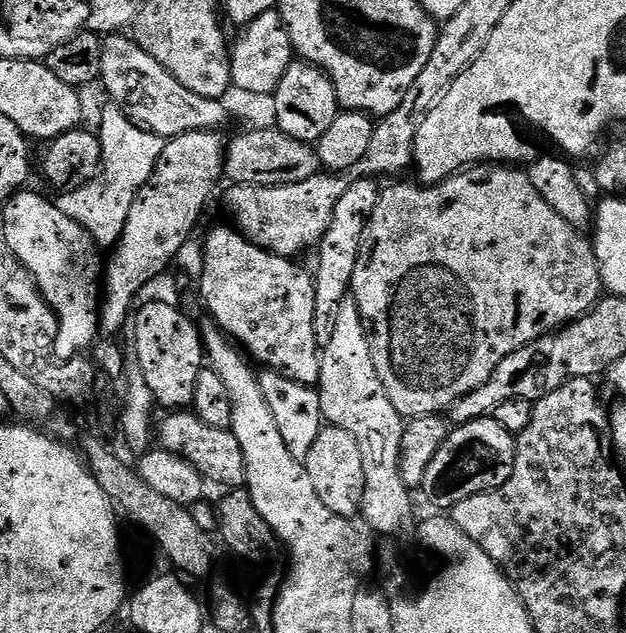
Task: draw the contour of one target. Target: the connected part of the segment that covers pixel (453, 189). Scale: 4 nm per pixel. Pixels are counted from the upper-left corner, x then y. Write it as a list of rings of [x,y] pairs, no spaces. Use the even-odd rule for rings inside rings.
[[[477,165],[462,171],[457,171],[450,178],[445,179],[442,183],[433,183],[431,185],[421,185],[419,182],[413,183],[396,183],[393,187],[385,186],[380,192],[380,200],[374,209],[374,213],[370,217],[370,221],[366,225],[366,233],[364,240],[360,246],[358,253],[358,265],[354,265],[354,277],[352,278],[352,290],[350,295],[356,299],[357,307],[361,311],[361,321],[367,331],[370,355],[374,361],[374,369],[377,370],[378,377],[381,379],[382,385],[385,386],[386,395],[393,402],[394,408],[405,420],[417,419],[423,415],[440,415],[447,412],[462,397],[466,397],[466,393],[474,393],[474,389],[482,389],[482,385],[486,385],[486,381],[490,381],[490,373],[494,373],[494,369],[498,369],[498,365],[502,361],[502,357],[510,357],[510,353],[514,353],[518,349],[522,349],[528,343],[532,343],[535,339],[541,339],[543,335],[549,334],[569,323],[574,319],[587,314],[592,310],[602,298],[604,291],[604,283],[600,280],[600,266],[596,260],[595,246],[581,233],[574,225],[566,222],[562,216],[550,205],[550,201],[546,201],[546,197],[542,197],[542,193],[538,193],[538,189],[534,189],[534,181],[530,181],[527,170],[521,169],[516,165]]]

